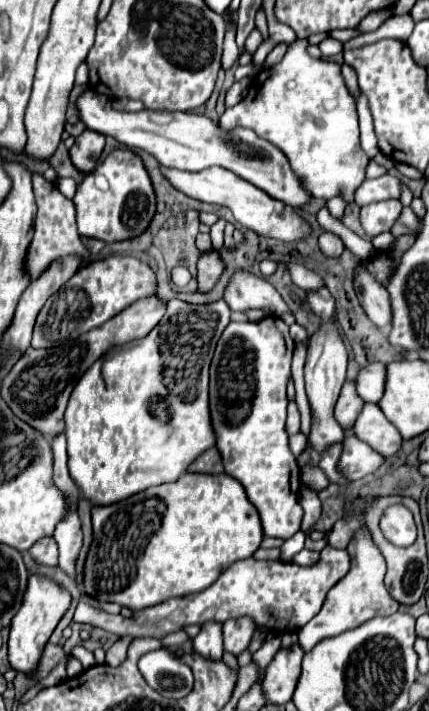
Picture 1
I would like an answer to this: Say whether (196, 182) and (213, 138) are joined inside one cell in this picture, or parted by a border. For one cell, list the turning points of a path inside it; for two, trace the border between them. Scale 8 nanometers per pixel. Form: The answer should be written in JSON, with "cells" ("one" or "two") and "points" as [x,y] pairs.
{"cells":"two","points":[[161,166],[189,172],[203,171],[215,166],[223,167],[235,173],[240,179],[252,183],[254,186]]}

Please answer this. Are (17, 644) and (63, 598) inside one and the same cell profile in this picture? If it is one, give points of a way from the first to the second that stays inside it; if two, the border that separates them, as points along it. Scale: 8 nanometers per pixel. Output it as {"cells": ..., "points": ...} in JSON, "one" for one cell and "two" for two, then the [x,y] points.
{"cells":"one","points":[[14,641],[35,602]]}

